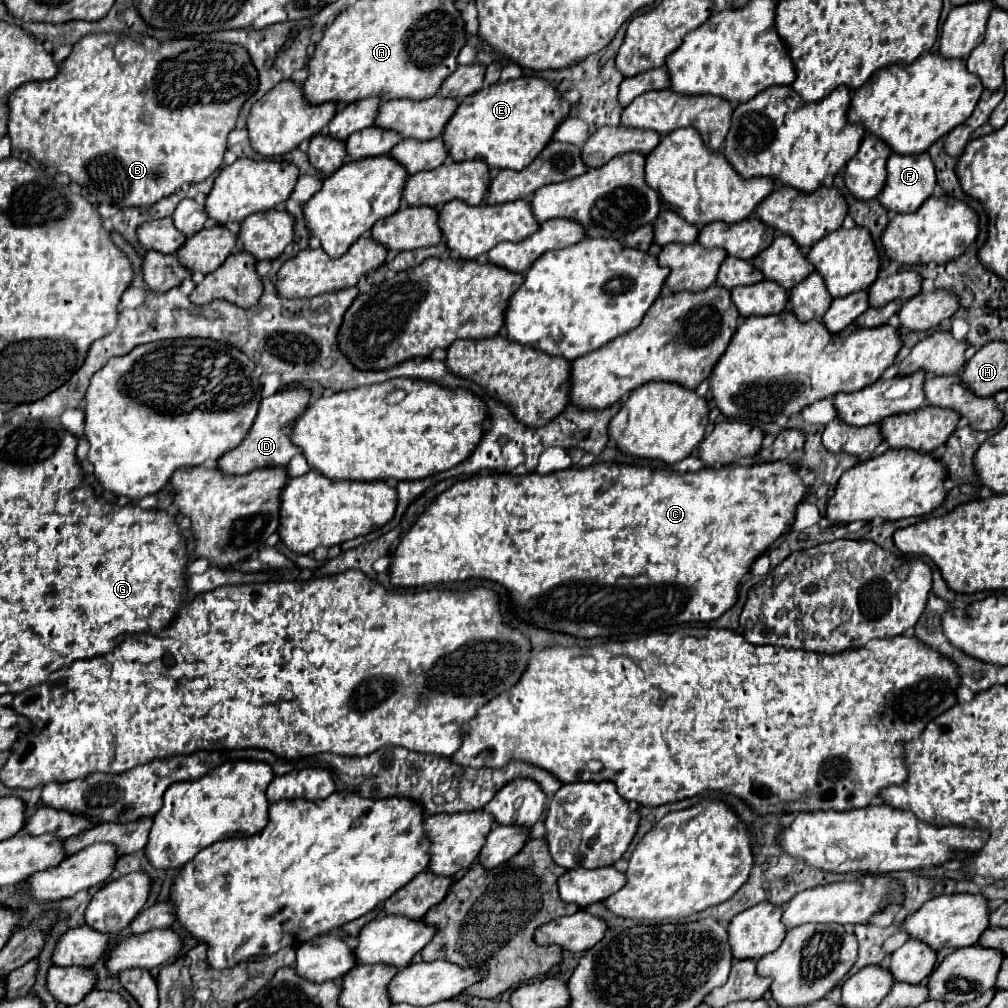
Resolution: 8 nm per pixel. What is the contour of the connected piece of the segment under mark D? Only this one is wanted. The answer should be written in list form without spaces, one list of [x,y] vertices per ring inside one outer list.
[[[285,389],[285,391],[279,391],[279,393],[263,399],[259,405],[259,413],[253,421],[253,427],[249,429],[245,439],[233,451],[225,453],[217,461],[217,469],[221,473],[243,475],[243,473],[251,473],[251,471],[263,469],[263,467],[285,467],[291,461],[291,457],[301,453],[301,449],[297,445],[293,445],[287,435],[291,433],[293,421],[307,407],[309,399],[311,399],[311,395],[305,389]]]

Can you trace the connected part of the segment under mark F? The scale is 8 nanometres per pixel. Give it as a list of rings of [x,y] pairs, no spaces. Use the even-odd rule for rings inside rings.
[[[929,153],[925,155],[891,155],[887,159],[887,181],[877,201],[893,213],[913,213],[933,193],[935,187],[935,165]]]

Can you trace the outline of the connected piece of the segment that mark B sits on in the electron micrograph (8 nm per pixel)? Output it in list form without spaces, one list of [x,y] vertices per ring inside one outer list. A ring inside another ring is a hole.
[[[95,33],[85,35],[85,39],[77,41],[65,61],[59,65],[59,75],[49,81],[35,81],[25,83],[15,89],[9,97],[9,131],[7,137],[11,139],[11,149],[17,153],[29,153],[43,167],[55,167],[59,173],[67,173],[73,183],[77,183],[85,193],[87,199],[97,207],[101,203],[123,207],[149,207],[159,199],[175,193],[183,185],[195,185],[205,181],[215,169],[221,167],[223,153],[227,149],[227,135],[235,127],[237,113],[247,97],[251,97],[257,89],[257,71],[247,55],[247,51],[239,45],[217,43],[217,41],[195,41],[195,39],[171,39],[159,43],[153,37],[127,37],[115,33]]]

